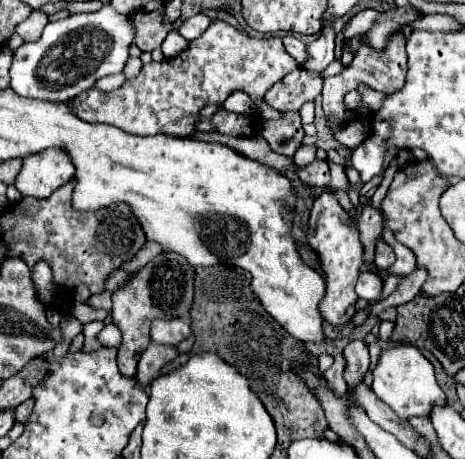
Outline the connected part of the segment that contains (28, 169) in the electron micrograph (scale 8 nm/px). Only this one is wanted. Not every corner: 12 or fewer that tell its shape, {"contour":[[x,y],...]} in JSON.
{"contour":[[59,148],[27,156],[15,180],[23,198],[49,198],[75,168]]}

